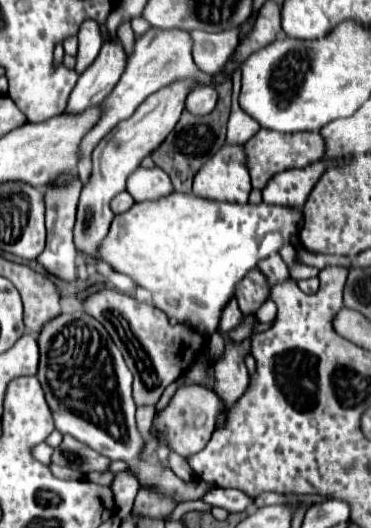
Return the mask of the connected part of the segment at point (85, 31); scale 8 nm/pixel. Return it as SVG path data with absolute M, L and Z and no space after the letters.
M86 20L78 32L78 54L76 54L76 72L82 74L98 56L102 46L102 36L94 20Z

